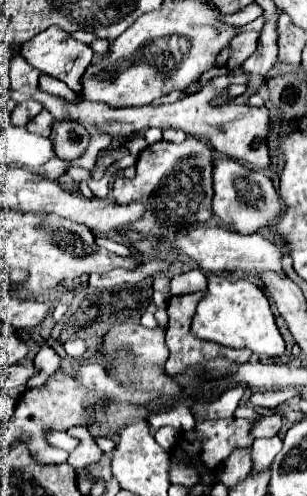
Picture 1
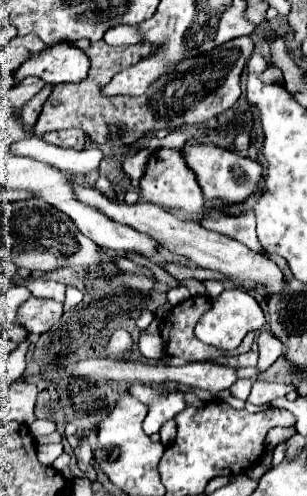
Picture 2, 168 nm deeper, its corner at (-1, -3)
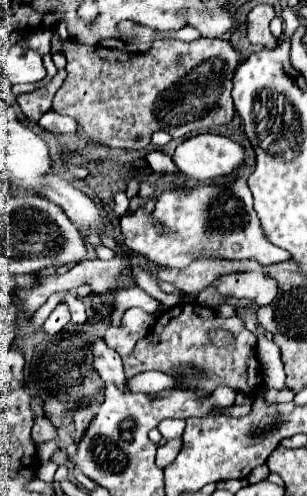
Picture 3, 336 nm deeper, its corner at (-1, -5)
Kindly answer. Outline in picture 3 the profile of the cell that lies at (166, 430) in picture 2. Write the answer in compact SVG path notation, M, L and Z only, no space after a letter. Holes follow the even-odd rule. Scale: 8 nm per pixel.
M166 418L158 424L160 434L164 436L164 440L172 440L172 438L180 438L184 432L184 420L174 420L174 418Z

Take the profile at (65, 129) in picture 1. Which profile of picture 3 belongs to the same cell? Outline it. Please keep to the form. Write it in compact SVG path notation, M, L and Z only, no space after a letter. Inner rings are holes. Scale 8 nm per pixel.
M52 110L46 112L46 116L42 116L40 126L46 128L48 132L52 132L52 134L66 134L66 136L70 136L70 134L76 132L76 122L70 116L60 116L60 114L52 112Z

